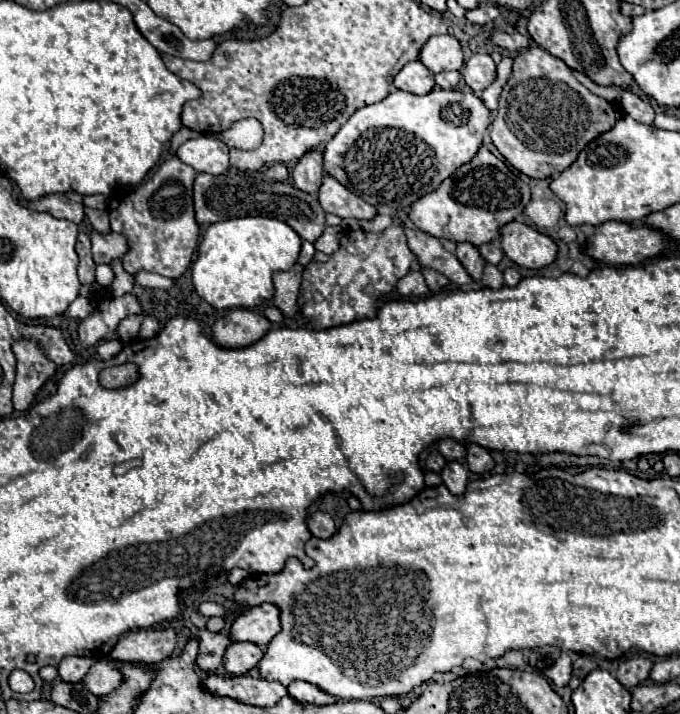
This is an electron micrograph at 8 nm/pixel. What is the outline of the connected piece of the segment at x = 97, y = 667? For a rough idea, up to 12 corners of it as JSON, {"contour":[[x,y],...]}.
{"contour":[[97,660],[83,678],[95,694],[105,696],[121,684],[113,662]]}

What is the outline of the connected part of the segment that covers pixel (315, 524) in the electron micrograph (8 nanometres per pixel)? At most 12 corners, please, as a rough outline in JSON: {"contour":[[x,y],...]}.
{"contour":[[315,512],[307,520],[311,534],[331,538],[335,522],[327,512]]}

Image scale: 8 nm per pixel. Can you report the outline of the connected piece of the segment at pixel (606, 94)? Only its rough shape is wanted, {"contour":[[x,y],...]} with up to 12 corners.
{"contour":[[575,72],[577,80],[607,102],[621,104],[621,88],[601,88],[585,74]]}

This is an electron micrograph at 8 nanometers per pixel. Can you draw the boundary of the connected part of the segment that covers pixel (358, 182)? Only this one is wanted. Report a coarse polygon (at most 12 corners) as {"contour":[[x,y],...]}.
{"contour":[[393,90],[327,142],[325,172],[411,212],[483,146],[473,92]]}

